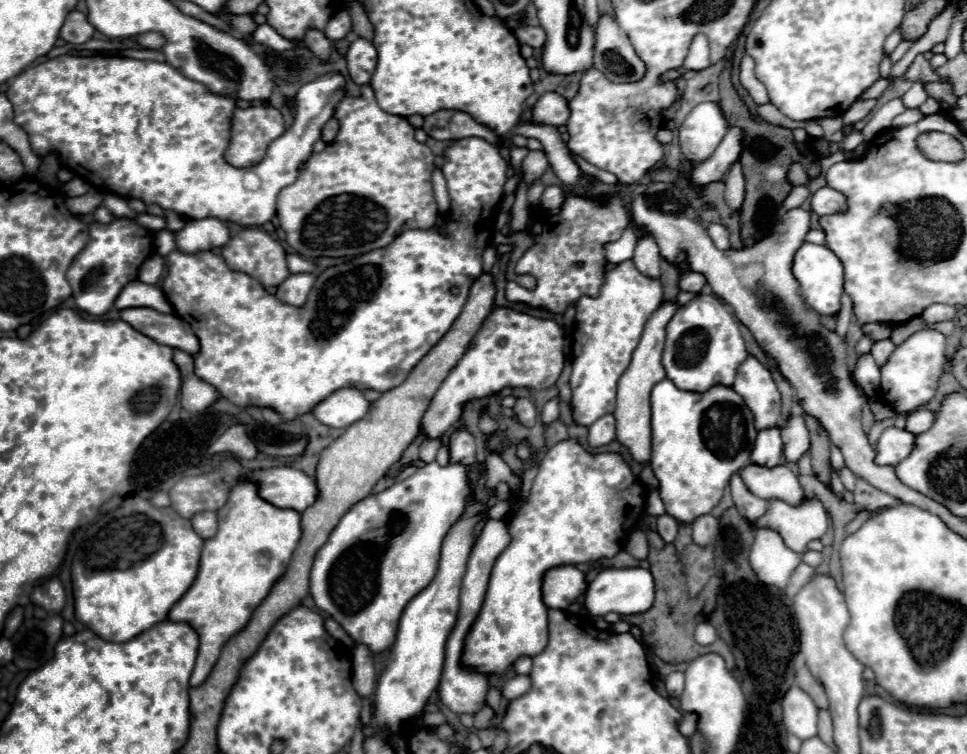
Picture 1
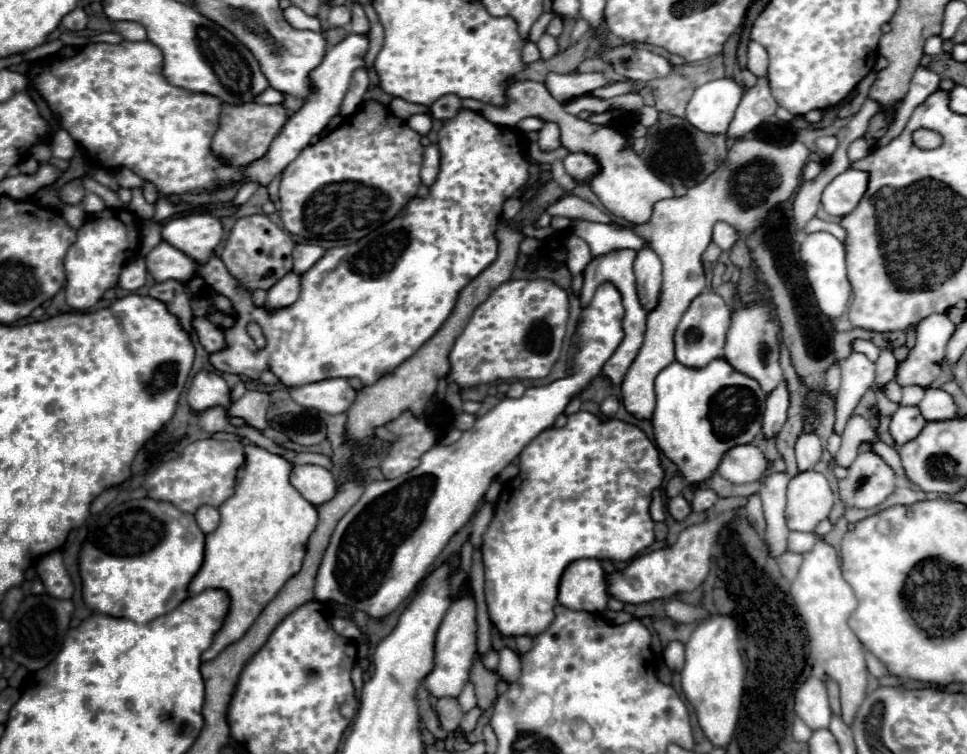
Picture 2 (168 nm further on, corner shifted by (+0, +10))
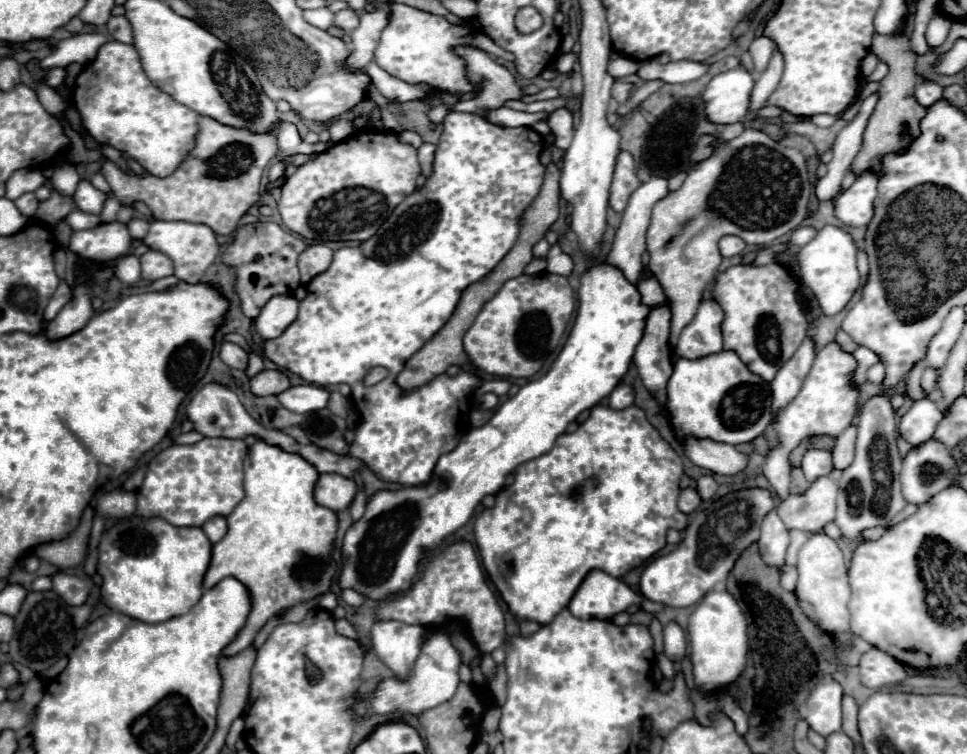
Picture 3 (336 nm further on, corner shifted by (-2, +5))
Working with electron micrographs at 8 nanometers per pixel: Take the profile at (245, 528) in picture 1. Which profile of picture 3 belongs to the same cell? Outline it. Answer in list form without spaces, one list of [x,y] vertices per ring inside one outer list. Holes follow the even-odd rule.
[[[260,438],[250,446],[244,462],[246,498],[226,518],[228,532],[214,544],[212,562],[204,576],[204,588],[212,588],[222,578],[234,576],[246,584],[252,594],[252,612],[246,626],[224,650],[224,656],[236,656],[248,648],[258,630],[274,614],[314,600],[332,588],[340,570],[338,562],[332,558],[338,516],[334,510],[316,504],[314,488],[318,478],[320,472],[316,466],[306,462],[300,454],[270,446]]]

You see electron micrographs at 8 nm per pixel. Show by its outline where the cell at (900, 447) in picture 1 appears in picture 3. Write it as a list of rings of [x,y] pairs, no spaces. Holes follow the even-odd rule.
[[[922,398],[912,404],[912,408],[900,420],[900,436],[906,438],[912,446],[920,446],[934,436],[938,422],[944,418],[942,408],[930,398]]]

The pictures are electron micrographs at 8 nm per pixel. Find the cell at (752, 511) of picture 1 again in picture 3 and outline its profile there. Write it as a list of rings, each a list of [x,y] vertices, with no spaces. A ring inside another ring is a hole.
[[[776,510],[768,512],[766,518],[762,520],[762,526],[760,526],[760,542],[758,542],[758,546],[760,546],[762,560],[768,566],[780,568],[784,564],[788,542],[790,542],[788,530],[782,524],[782,520],[778,518]]]

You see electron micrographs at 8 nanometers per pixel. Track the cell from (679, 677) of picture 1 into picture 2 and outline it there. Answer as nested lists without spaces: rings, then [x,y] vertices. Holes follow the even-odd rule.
[[[670,643],[664,649],[664,661],[670,671],[682,671],[684,667],[684,645],[682,643]]]

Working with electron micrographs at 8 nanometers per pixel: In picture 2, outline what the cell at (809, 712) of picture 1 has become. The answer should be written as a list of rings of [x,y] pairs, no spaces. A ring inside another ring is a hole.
[[[808,677],[808,681],[798,687],[794,695],[794,711],[810,729],[828,727],[832,711],[822,679]]]

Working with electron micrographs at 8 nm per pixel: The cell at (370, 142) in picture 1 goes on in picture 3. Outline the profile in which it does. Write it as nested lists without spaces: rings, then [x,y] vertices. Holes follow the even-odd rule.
[[[356,132],[352,138],[342,140],[330,150],[322,152],[316,160],[302,164],[290,178],[286,178],[286,184],[282,186],[282,198],[278,200],[278,212],[284,226],[302,238],[316,242],[364,242],[366,238],[372,238],[392,210],[416,190],[418,174],[420,164],[416,158],[416,148],[398,142],[392,132]]]

